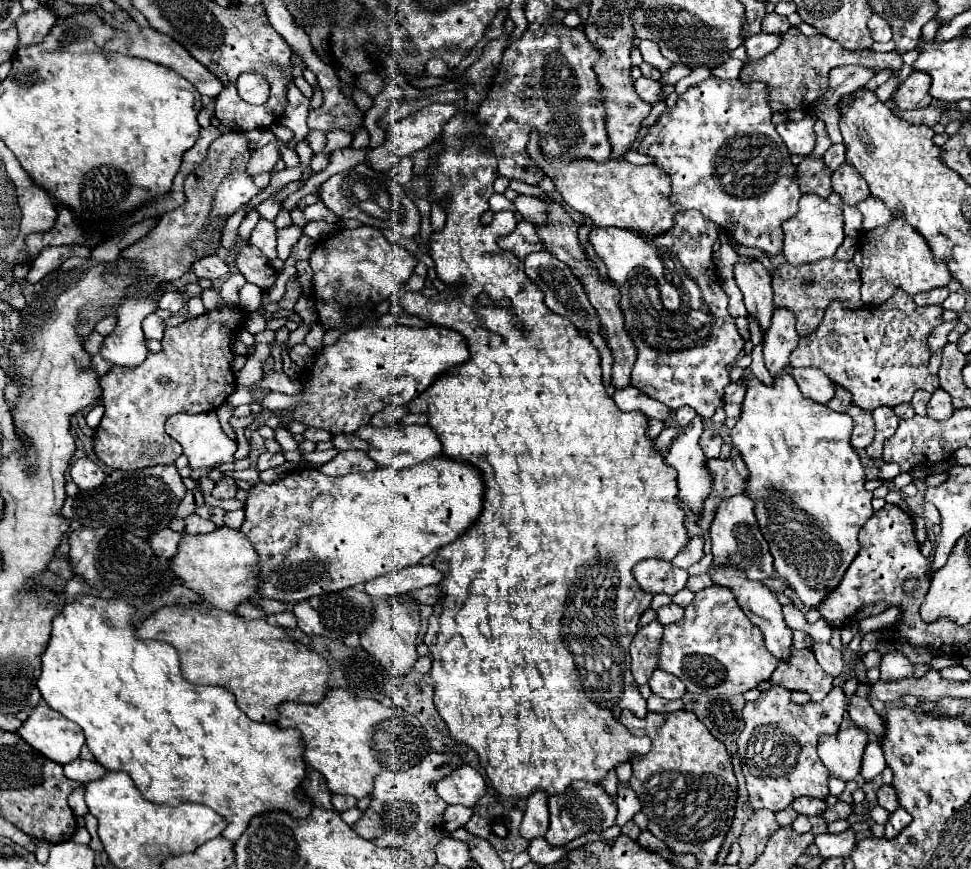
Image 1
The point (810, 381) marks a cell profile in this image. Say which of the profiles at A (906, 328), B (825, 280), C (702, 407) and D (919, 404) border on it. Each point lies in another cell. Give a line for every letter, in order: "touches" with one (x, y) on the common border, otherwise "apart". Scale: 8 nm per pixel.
A: touches (818, 369)
B: apart
C: apart
D: apart

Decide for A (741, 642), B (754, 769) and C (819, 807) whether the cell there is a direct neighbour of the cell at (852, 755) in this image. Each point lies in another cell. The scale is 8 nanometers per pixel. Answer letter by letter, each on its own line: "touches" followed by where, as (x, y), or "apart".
A: apart
B: touches (818, 752)
C: apart

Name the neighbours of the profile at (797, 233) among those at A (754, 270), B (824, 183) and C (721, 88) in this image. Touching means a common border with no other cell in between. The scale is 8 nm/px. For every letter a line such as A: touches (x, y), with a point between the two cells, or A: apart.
A: apart
B: touches (815, 194)
C: touches (788, 220)

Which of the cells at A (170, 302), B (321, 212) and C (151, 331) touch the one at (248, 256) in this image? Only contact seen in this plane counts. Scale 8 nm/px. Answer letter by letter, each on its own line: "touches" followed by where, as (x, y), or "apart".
A: apart
B: apart
C: apart

